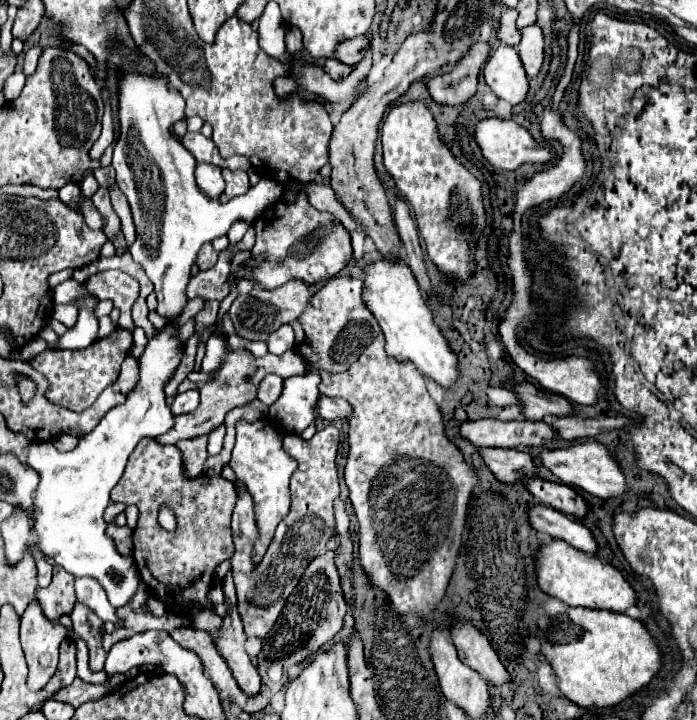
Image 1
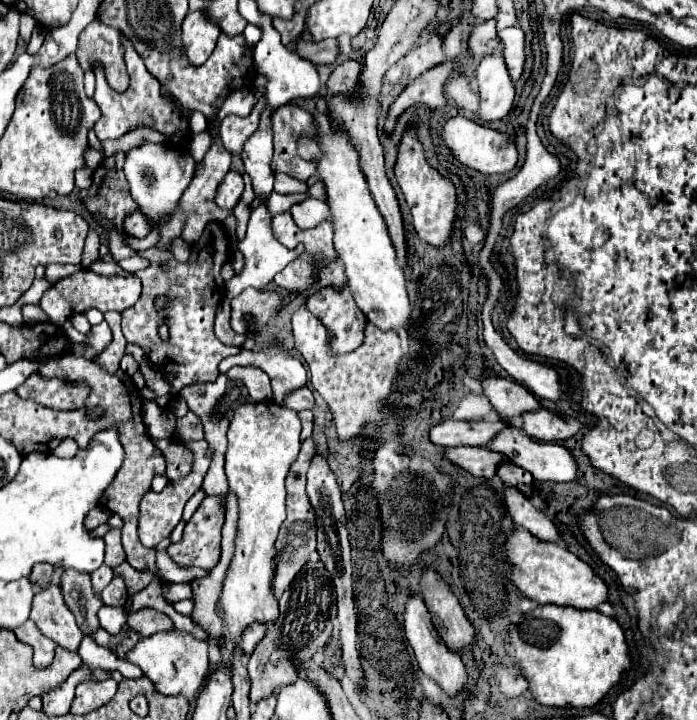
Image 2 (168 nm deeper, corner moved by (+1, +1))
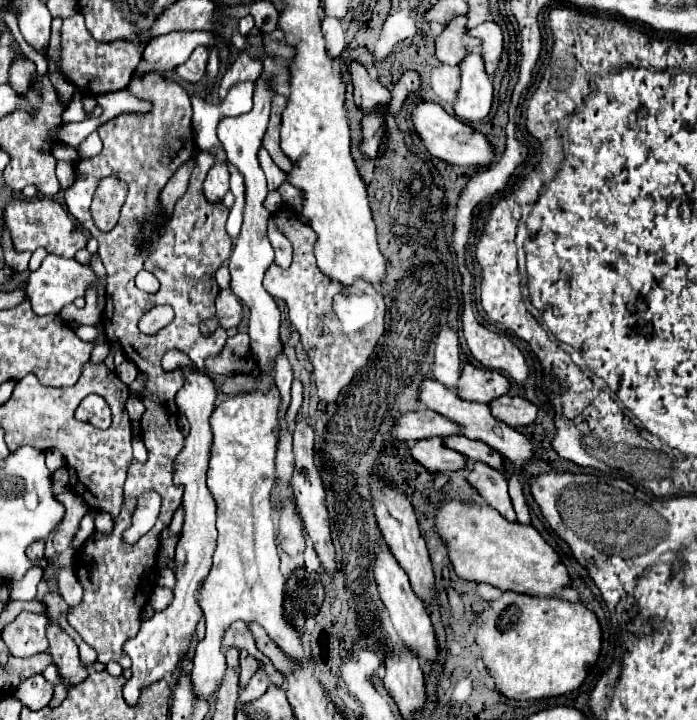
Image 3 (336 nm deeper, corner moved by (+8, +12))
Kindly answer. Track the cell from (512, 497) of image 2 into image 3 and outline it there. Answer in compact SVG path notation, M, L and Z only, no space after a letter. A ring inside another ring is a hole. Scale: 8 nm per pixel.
M474 462L472 470L466 468L468 484L492 506L496 508L506 520L516 520L510 496L508 496L508 482L500 470L490 468L488 464Z

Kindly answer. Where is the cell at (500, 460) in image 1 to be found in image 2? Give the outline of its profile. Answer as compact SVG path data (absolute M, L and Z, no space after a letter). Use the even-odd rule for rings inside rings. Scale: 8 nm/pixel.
M451 447L445 451L445 455L469 471L475 477L493 479L497 475L499 463L507 463L507 455L499 455L487 447Z

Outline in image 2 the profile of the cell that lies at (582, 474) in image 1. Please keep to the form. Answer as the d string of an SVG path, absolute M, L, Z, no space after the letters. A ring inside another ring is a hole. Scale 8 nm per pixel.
M513 419L511 421L513 427L507 427L505 431L501 431L487 447L491 451L499 451L503 455L507 455L511 459L511 463L523 467L525 471L529 471L535 479L535 487L541 485L543 481L563 481L563 483L569 483L569 481L575 481L577 479L577 473L579 473L579 465L571 453L571 449L559 445L559 443L541 443L541 441L533 441L529 435L521 433L519 431L519 421Z

